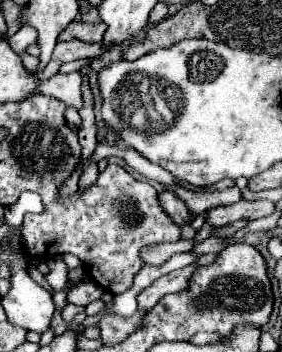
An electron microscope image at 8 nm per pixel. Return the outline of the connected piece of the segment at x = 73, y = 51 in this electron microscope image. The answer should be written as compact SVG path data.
M67 41L67 43L57 43L51 61L47 63L47 67L39 73L35 73L35 77L39 81L49 79L51 75L55 75L59 71L59 67L67 61L75 61L81 57L95 57L97 53L101 53L103 45L81 45L81 41Z

